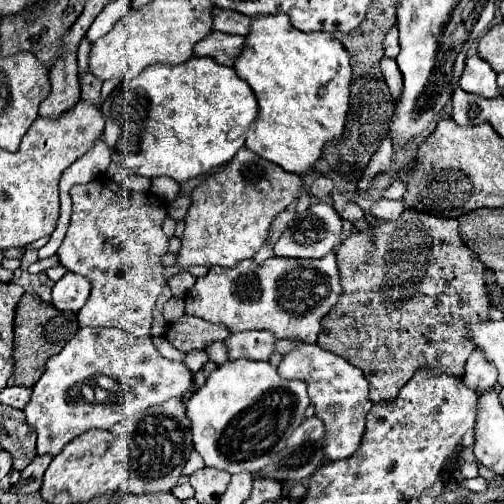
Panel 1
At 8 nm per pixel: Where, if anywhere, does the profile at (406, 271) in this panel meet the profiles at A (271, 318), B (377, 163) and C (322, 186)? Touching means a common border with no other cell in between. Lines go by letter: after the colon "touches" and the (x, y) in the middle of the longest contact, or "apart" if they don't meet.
A: touches (337, 298)
B: apart
C: apart

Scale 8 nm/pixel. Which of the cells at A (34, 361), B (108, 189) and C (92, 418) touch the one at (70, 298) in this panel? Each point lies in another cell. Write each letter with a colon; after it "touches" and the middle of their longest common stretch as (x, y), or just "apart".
A: touches (62, 309)
B: touches (89, 283)
C: apart

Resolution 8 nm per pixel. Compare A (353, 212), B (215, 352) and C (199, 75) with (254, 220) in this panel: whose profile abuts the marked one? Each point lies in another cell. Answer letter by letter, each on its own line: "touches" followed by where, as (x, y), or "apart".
A: apart
B: apart
C: touches (226, 163)

